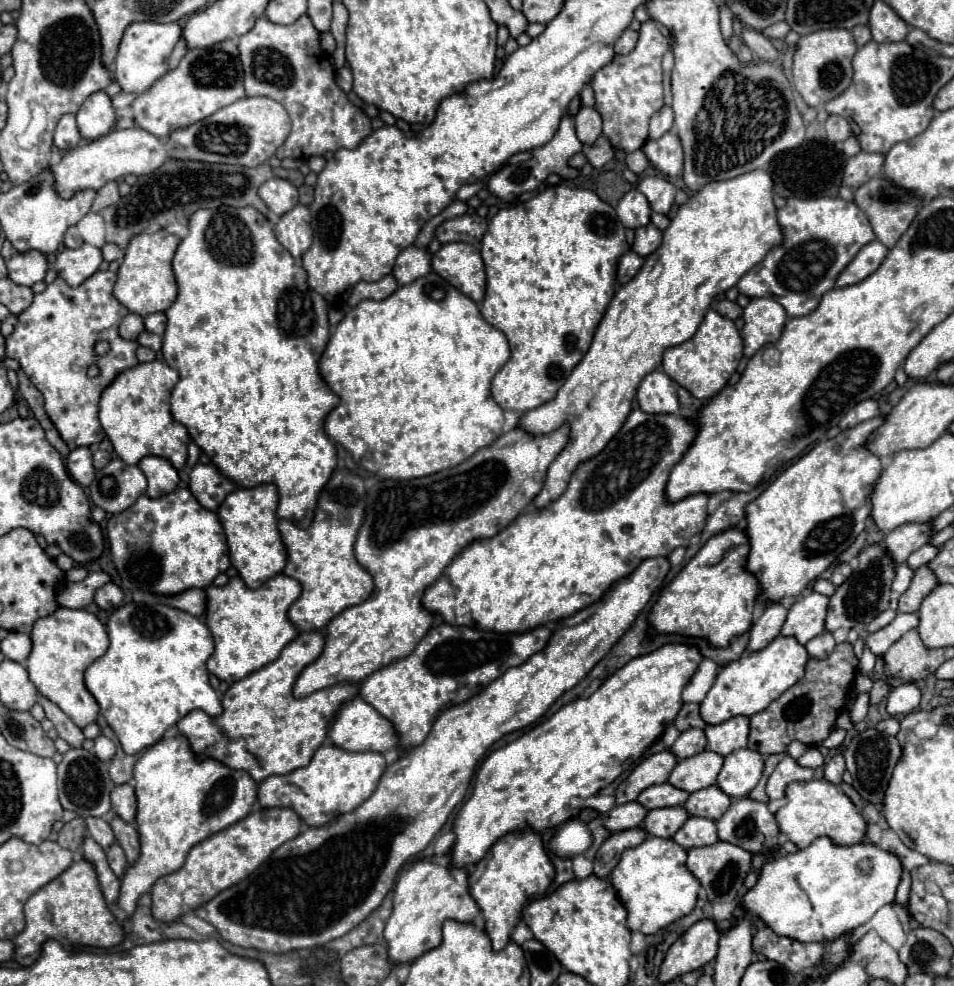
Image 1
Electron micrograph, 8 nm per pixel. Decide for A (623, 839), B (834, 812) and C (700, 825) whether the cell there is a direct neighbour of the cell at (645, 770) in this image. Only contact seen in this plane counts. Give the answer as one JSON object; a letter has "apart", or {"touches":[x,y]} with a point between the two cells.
{"A":"apart","B":"apart","C":"apart"}

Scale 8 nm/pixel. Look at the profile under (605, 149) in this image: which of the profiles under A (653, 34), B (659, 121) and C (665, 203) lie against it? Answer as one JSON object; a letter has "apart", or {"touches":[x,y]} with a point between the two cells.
{"A":{"touches":[609,142]},"B":"apart","C":"apart"}

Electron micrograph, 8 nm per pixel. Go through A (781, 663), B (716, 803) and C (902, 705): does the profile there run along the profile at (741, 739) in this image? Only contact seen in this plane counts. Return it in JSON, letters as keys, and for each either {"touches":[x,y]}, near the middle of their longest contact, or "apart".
{"A":{"touches":[727,719]},"B":"apart","C":"apart"}

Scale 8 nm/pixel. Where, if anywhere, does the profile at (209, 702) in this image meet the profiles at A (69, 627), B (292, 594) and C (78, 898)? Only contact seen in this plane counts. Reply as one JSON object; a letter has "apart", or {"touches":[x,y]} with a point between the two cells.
{"A":{"touches":[91,664]},"B":{"touches":[213,644]},"C":"apart"}

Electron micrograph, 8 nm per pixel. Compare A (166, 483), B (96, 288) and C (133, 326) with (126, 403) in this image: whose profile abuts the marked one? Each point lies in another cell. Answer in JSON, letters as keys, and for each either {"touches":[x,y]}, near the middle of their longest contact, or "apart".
{"A":{"touches":[163,458]},"B":{"touches":[103,391]},"C":"apart"}

